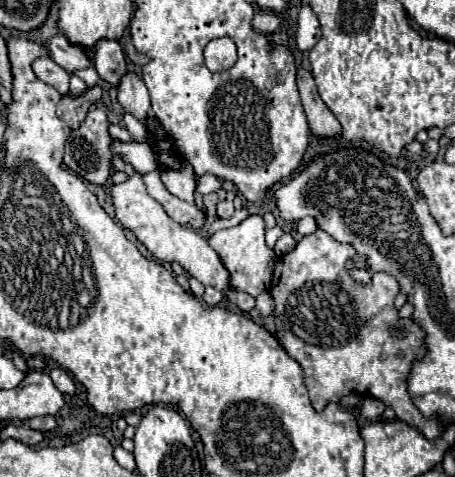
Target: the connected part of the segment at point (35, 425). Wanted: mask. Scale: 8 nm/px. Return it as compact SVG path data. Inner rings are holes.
M44 415L44 417L34 417L34 419L30 419L28 425L30 425L32 429L36 429L36 431L46 433L46 431L52 431L52 429L56 427L56 421L54 421L52 415Z

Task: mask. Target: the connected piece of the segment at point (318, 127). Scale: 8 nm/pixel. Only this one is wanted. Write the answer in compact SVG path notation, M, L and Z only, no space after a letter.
M298 71L298 91L300 91L300 99L308 117L308 125L310 131L316 137L338 137L342 135L342 127L338 123L338 119L332 115L332 111L324 105L324 101L320 99L318 91L316 91L316 83L310 71Z

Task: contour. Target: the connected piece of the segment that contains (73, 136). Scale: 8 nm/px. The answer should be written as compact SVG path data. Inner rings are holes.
M92 107L84 123L70 133L64 163L82 179L104 185L112 173L110 141L106 113L100 107Z

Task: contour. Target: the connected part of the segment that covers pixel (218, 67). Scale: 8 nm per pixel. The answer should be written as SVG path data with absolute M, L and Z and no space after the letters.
M218 37L212 39L206 45L206 67L210 71L224 71L230 69L238 59L236 45L230 37Z

